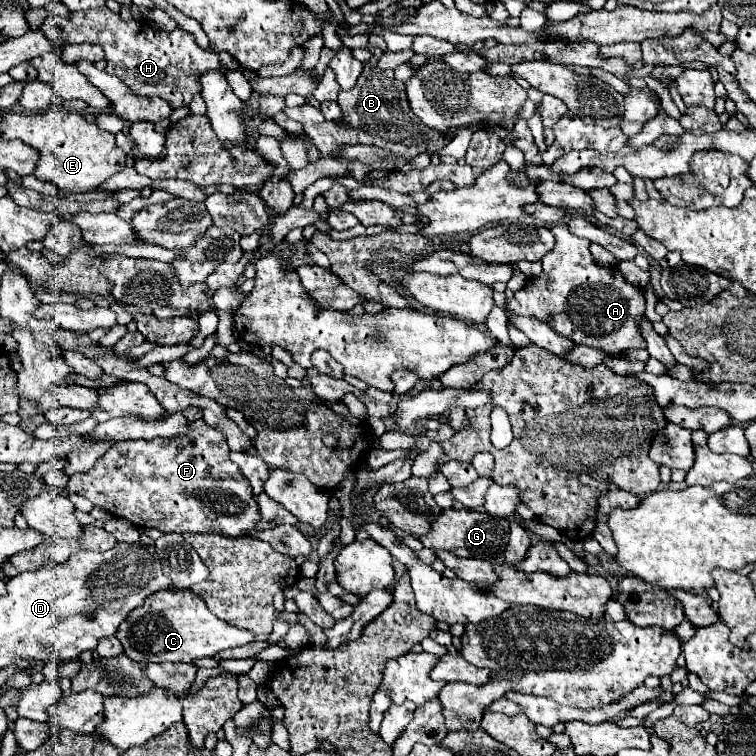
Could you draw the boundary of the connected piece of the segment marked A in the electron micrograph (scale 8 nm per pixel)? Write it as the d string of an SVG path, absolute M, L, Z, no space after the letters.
M558 222L552 228L552 234L556 246L542 258L542 274L538 278L528 278L526 284L514 292L512 300L508 300L510 312L552 326L560 334L572 338L578 346L602 348L612 354L630 348L646 348L646 340L638 326L646 310L644 290L628 284L618 268L596 264L590 254L590 240L570 234L566 222Z

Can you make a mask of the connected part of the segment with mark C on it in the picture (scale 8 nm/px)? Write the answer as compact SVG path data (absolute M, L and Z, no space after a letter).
M160 590L150 594L146 602L130 612L130 618L118 628L116 638L124 646L124 654L134 662L194 662L204 656L214 656L220 650L244 646L254 642L254 634L244 628L236 628L220 618L216 618L204 604L204 600L194 590Z

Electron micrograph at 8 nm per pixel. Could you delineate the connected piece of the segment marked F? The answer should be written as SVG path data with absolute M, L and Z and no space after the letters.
M202 420L188 422L188 432L174 438L154 440L124 440L114 444L92 470L74 474L66 490L88 498L94 506L110 512L112 516L126 518L138 528L156 528L160 532L216 532L238 538L256 530L260 522L258 502L246 482L246 476L230 462L230 448L226 436Z

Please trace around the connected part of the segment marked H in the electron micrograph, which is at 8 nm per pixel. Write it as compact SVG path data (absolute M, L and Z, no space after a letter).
M106 6L94 10L70 12L68 18L48 14L40 28L52 42L66 44L100 44L106 52L106 72L118 76L138 96L158 96L170 102L172 108L188 106L196 92L200 92L202 74L210 70L226 72L220 56L196 44L194 36L176 28L172 32L154 30L146 20L122 20L120 14Z

